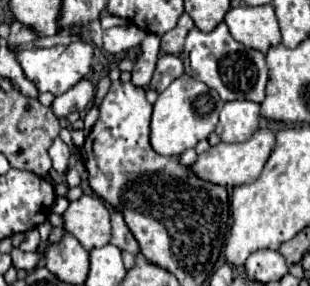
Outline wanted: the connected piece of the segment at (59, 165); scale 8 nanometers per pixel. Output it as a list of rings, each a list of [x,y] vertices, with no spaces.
[[[56,139],[50,147],[50,159],[52,159],[52,165],[58,173],[64,173],[68,169],[68,159],[70,159],[70,149],[68,145],[62,141],[62,139]]]

